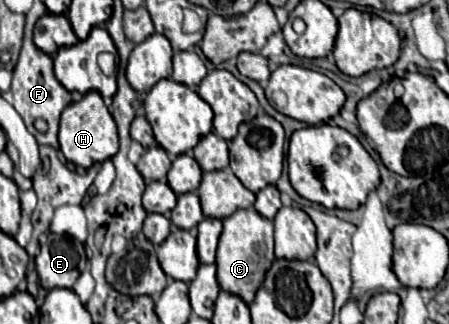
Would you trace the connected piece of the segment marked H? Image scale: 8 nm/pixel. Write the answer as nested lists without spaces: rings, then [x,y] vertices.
[[[88,92],[80,102],[70,104],[62,112],[58,140],[60,140],[60,150],[66,156],[66,160],[78,168],[84,168],[84,170],[88,170],[96,162],[110,160],[118,152],[116,122],[98,92]]]

